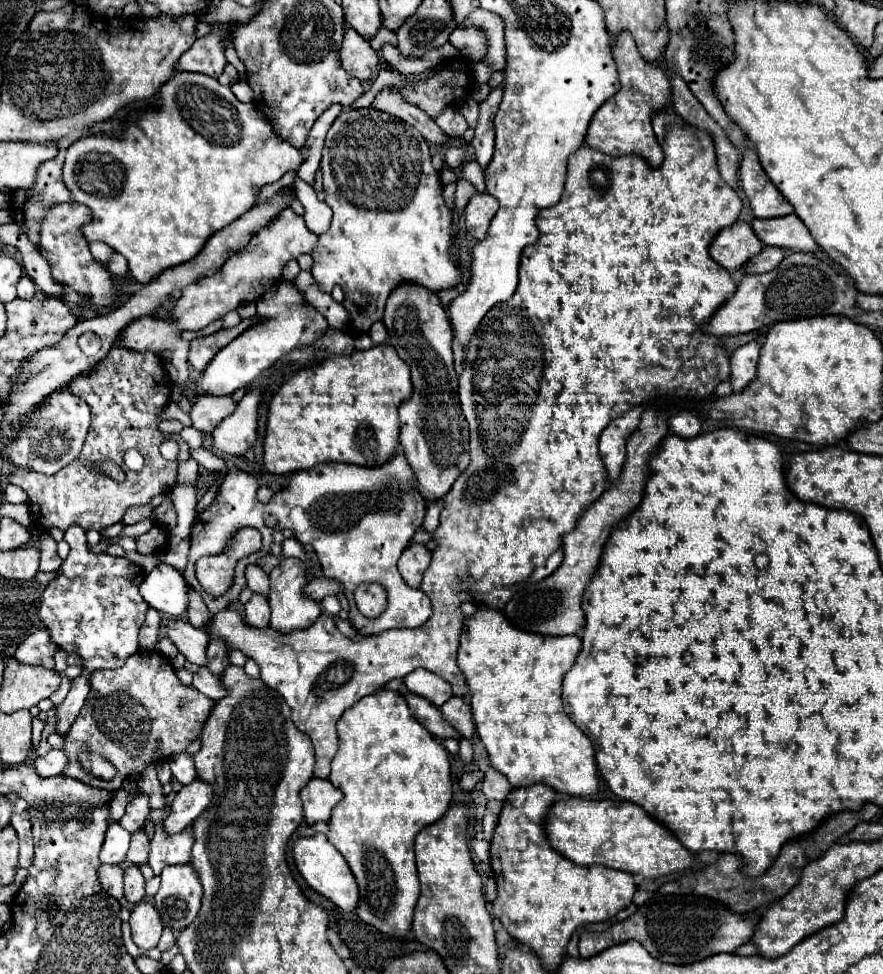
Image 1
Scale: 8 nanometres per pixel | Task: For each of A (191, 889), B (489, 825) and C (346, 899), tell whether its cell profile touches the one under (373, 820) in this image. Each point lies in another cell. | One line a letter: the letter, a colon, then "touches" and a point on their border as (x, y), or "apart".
A: apart
B: apart
C: touches (349, 868)

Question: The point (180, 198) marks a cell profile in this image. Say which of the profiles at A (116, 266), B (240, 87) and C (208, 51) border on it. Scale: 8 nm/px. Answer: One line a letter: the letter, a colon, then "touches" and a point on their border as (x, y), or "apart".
A: touches (125, 260)
B: touches (238, 98)
C: touches (197, 72)

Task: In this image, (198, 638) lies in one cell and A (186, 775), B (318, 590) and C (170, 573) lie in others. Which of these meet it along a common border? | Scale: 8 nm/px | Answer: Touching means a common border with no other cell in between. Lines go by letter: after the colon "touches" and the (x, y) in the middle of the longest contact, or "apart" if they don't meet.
A: apart
B: apart
C: touches (175, 617)

